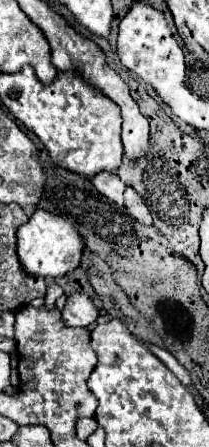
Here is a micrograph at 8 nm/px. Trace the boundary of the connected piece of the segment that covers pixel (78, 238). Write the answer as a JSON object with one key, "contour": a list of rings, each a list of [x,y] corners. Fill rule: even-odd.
{"contour":[[[37,209],[31,219],[17,229],[17,253],[29,275],[41,275],[45,279],[57,279],[79,267],[81,253],[85,247],[83,235],[77,231],[75,223],[55,215],[47,209]]]}

